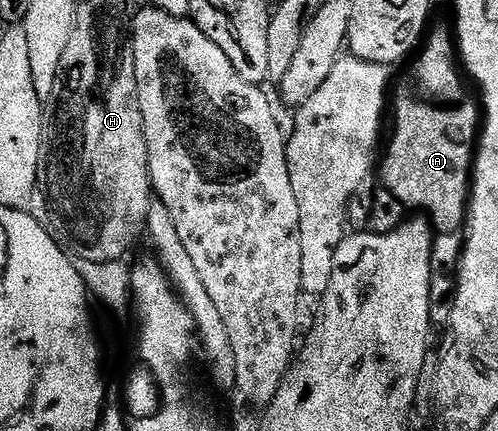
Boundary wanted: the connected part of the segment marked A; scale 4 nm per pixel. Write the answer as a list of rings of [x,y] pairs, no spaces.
[[[402,94],[402,102],[392,102],[394,131],[386,146],[386,155],[381,155],[381,185],[388,193],[403,203],[406,208],[416,206],[432,223],[438,234],[457,234],[467,225],[468,203],[472,193],[472,167],[476,157],[476,143],[480,137],[480,106],[462,106],[462,110],[430,110],[430,106],[418,106]]]

